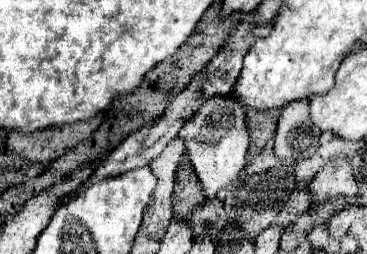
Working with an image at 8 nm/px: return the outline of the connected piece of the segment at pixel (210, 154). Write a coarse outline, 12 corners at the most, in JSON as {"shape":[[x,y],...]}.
{"shape":[[212,96],[178,132],[206,200],[244,170],[246,110]]}

